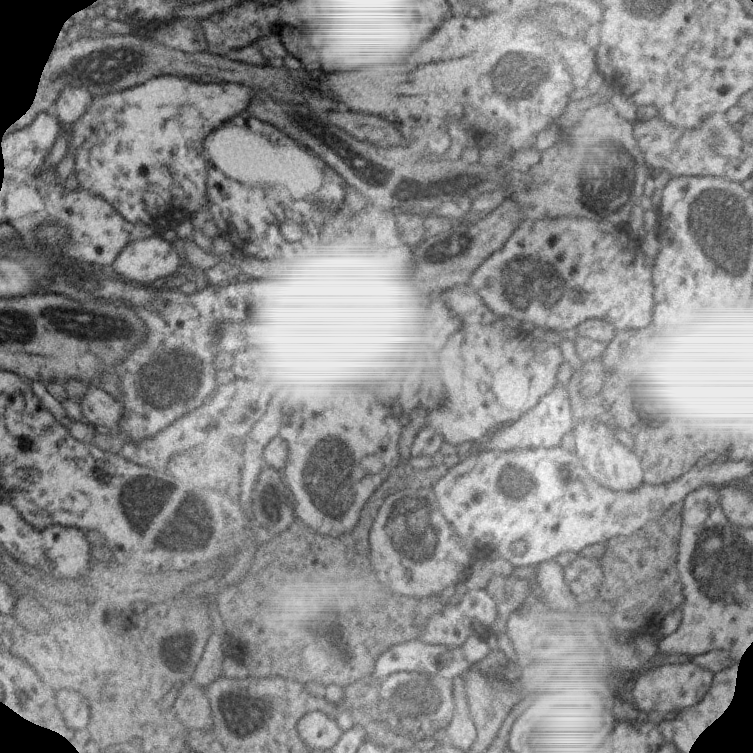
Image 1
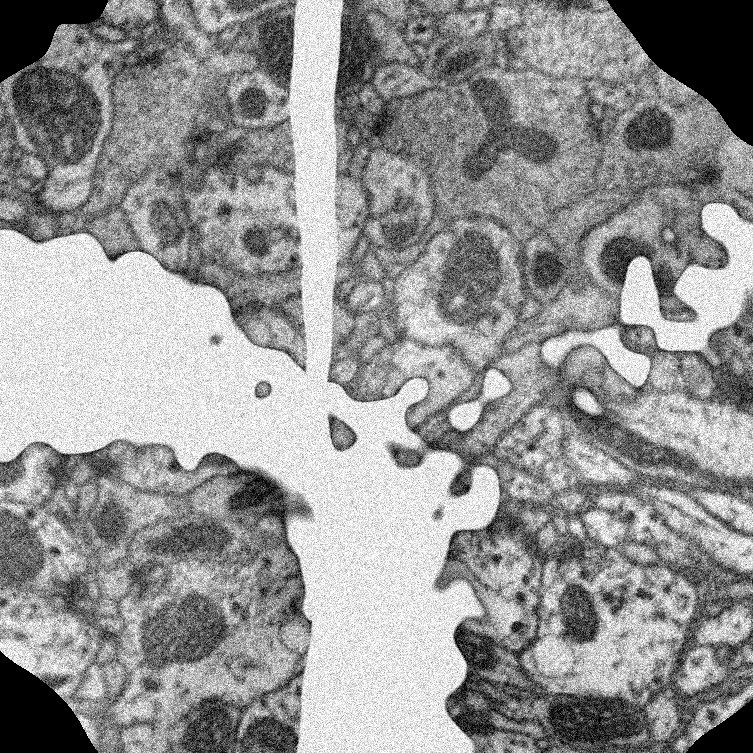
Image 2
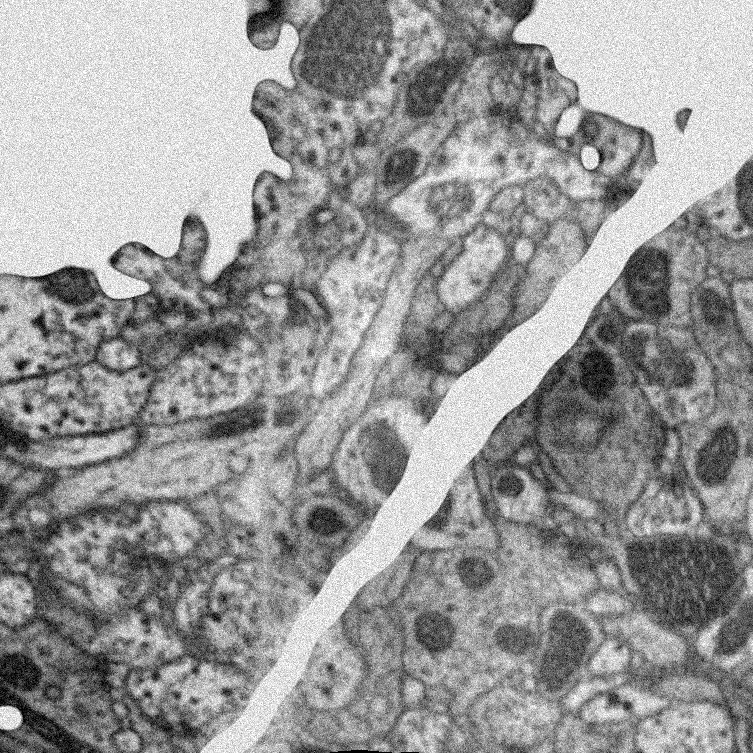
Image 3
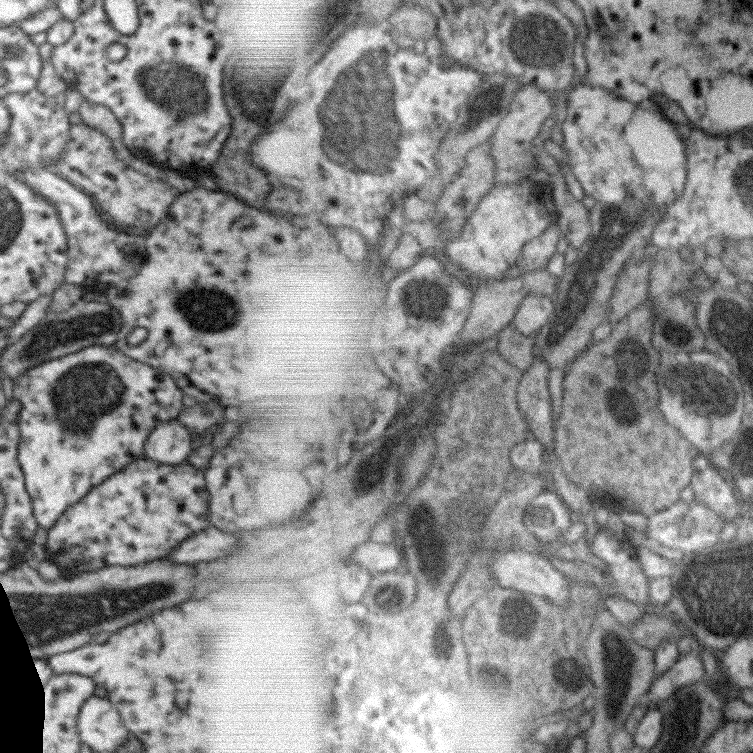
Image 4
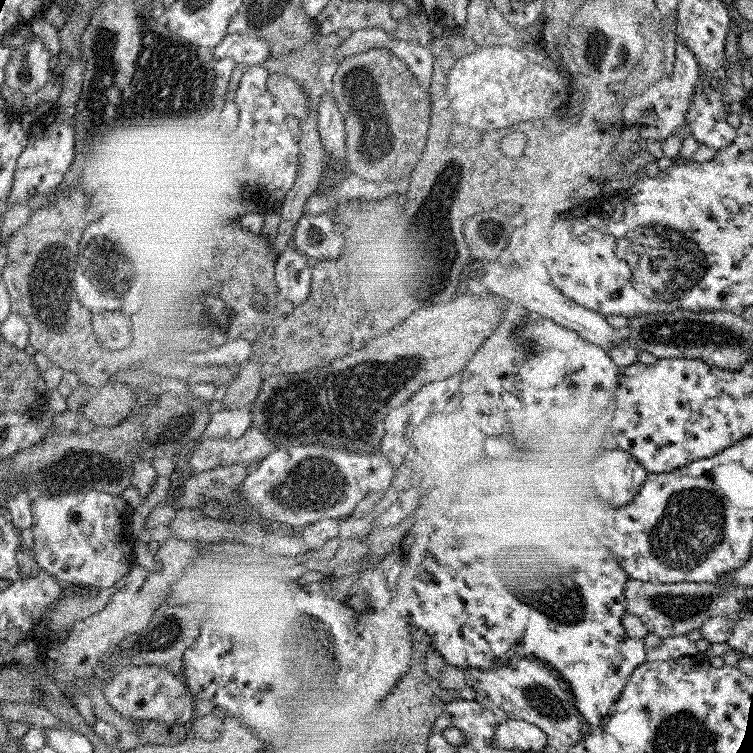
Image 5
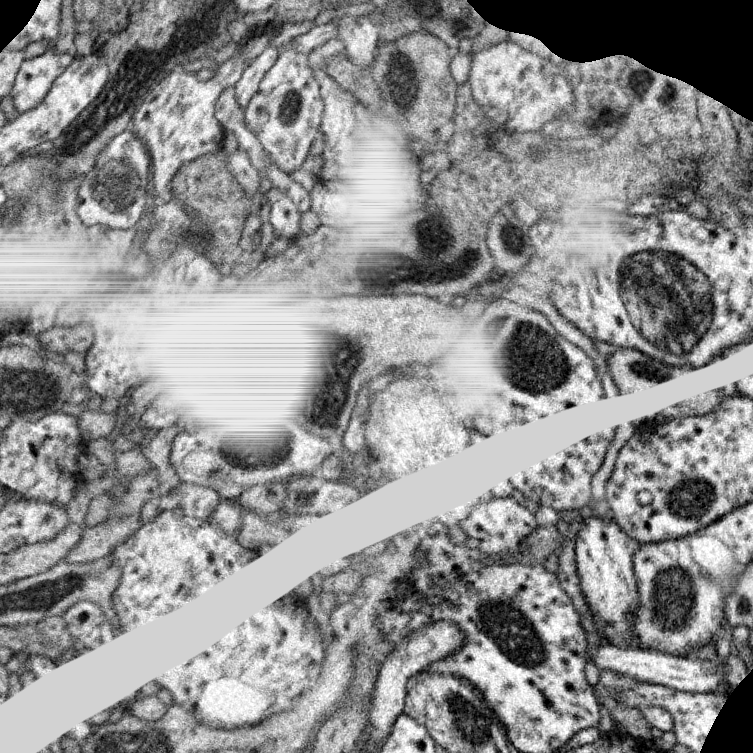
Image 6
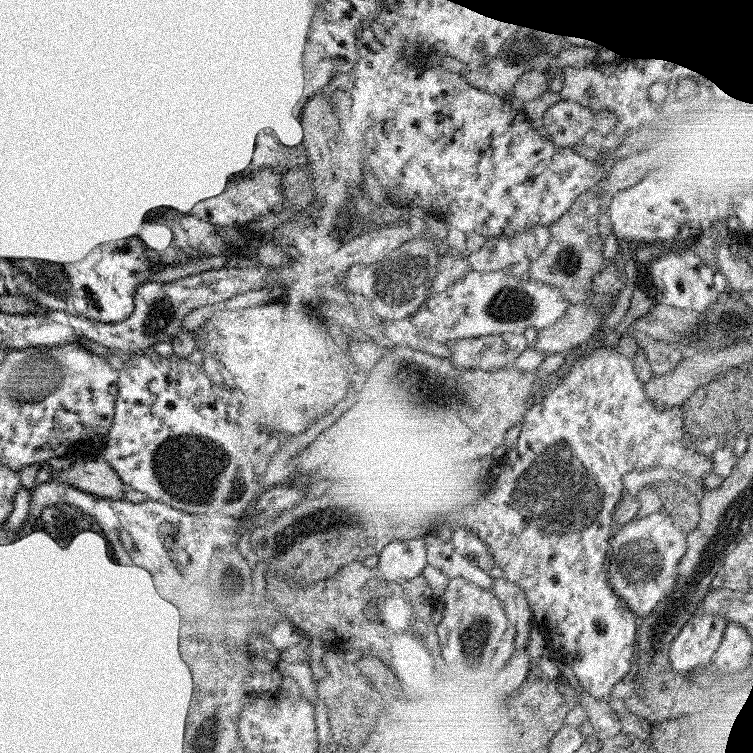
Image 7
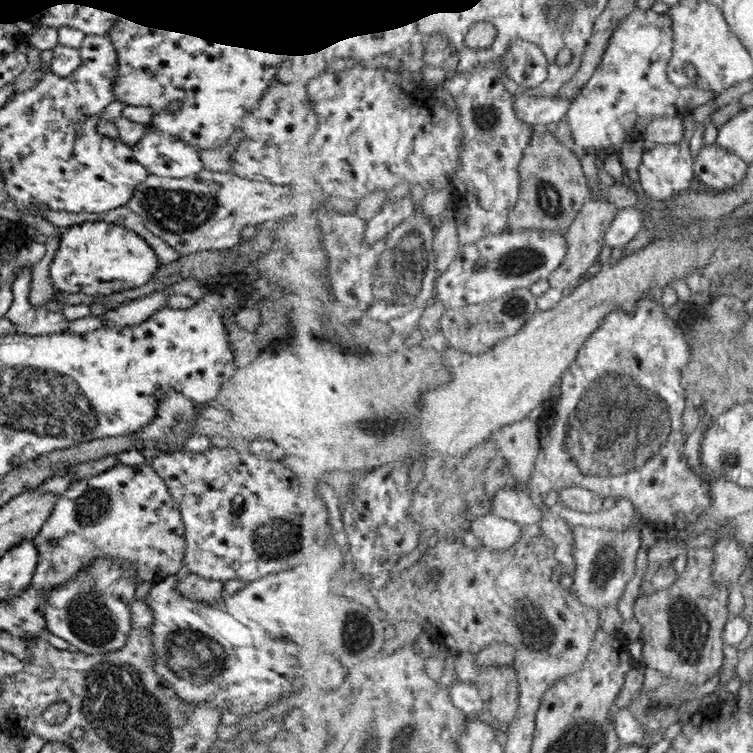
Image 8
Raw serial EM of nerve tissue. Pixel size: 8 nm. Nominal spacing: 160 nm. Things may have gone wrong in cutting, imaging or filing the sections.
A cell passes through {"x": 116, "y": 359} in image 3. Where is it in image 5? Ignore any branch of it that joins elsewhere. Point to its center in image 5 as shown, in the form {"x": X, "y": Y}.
{"x": 617, "y": 476}

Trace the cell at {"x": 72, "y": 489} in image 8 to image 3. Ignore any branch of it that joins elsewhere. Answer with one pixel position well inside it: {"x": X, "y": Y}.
{"x": 86, "y": 399}

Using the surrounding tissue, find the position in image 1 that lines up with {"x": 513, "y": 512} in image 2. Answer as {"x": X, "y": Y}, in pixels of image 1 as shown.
{"x": 248, "y": 250}

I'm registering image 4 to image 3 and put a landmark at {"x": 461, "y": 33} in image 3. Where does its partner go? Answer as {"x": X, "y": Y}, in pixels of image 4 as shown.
{"x": 469, "y": 93}

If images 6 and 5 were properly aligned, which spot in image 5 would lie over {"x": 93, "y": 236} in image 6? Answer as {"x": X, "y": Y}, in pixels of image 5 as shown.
{"x": 88, "y": 312}

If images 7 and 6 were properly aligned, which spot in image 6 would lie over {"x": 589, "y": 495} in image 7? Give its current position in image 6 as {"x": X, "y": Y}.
{"x": 143, "y": 243}

